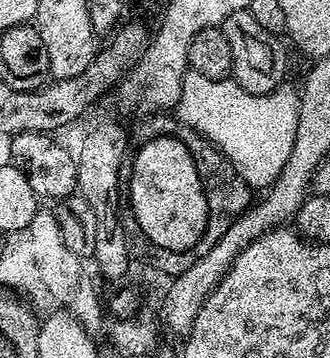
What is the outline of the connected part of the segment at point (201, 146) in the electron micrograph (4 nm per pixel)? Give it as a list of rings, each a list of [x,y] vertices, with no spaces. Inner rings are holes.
[[[177,124],[177,127],[171,130],[171,134],[172,137],[179,139],[191,152],[191,160],[195,160],[195,168],[205,183],[209,215],[207,216],[207,224],[201,241],[191,251],[193,258],[202,258],[207,256],[210,244],[217,242],[219,236],[223,236],[223,232],[227,232],[227,228],[231,228],[233,221],[241,217],[249,209],[254,201],[254,191],[247,183],[242,182],[237,177],[235,168],[229,163],[227,156],[223,156],[221,149],[213,145],[212,142],[208,142],[203,135],[196,134],[190,126]]]

